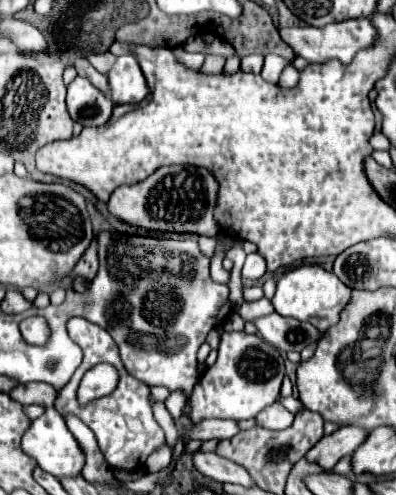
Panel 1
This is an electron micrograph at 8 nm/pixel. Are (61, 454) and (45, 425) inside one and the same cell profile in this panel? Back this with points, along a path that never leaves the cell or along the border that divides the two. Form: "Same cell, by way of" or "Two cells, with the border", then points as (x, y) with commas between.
Same cell, by way of (57, 435)

